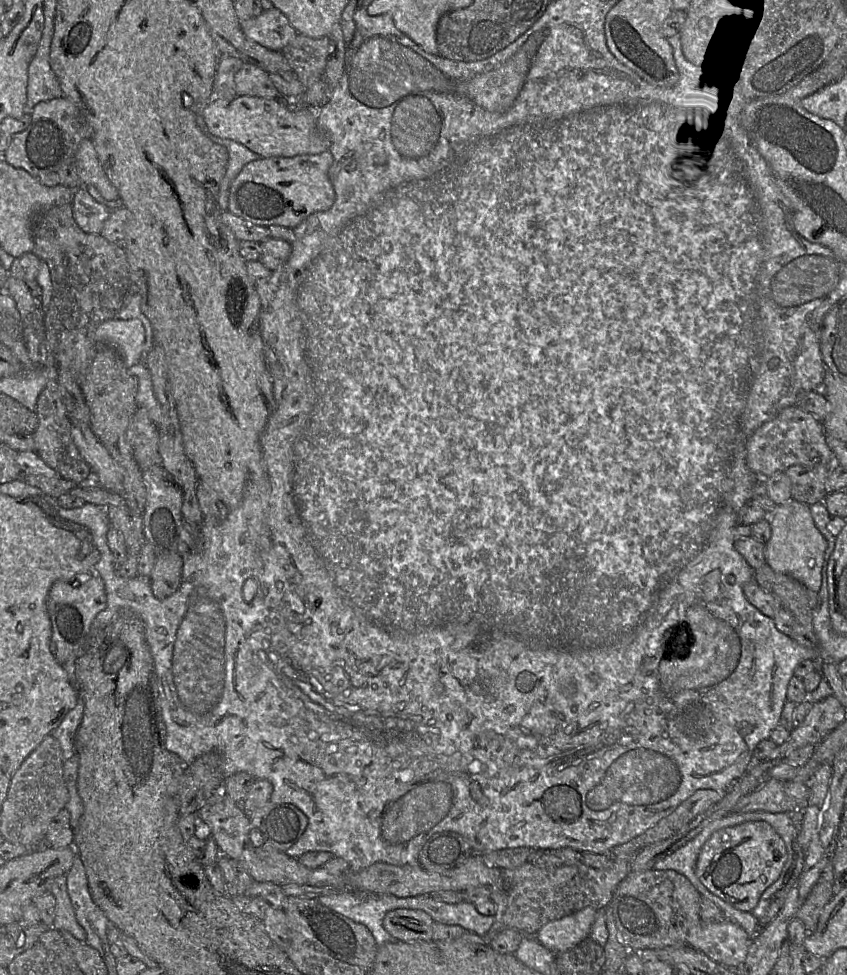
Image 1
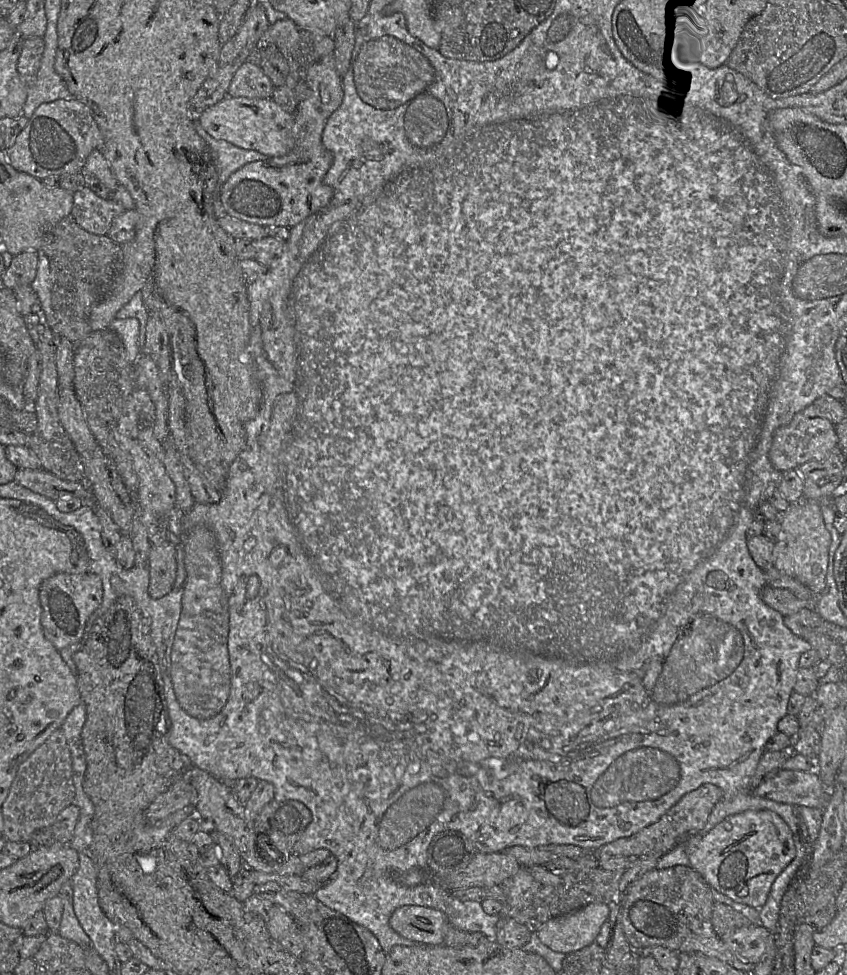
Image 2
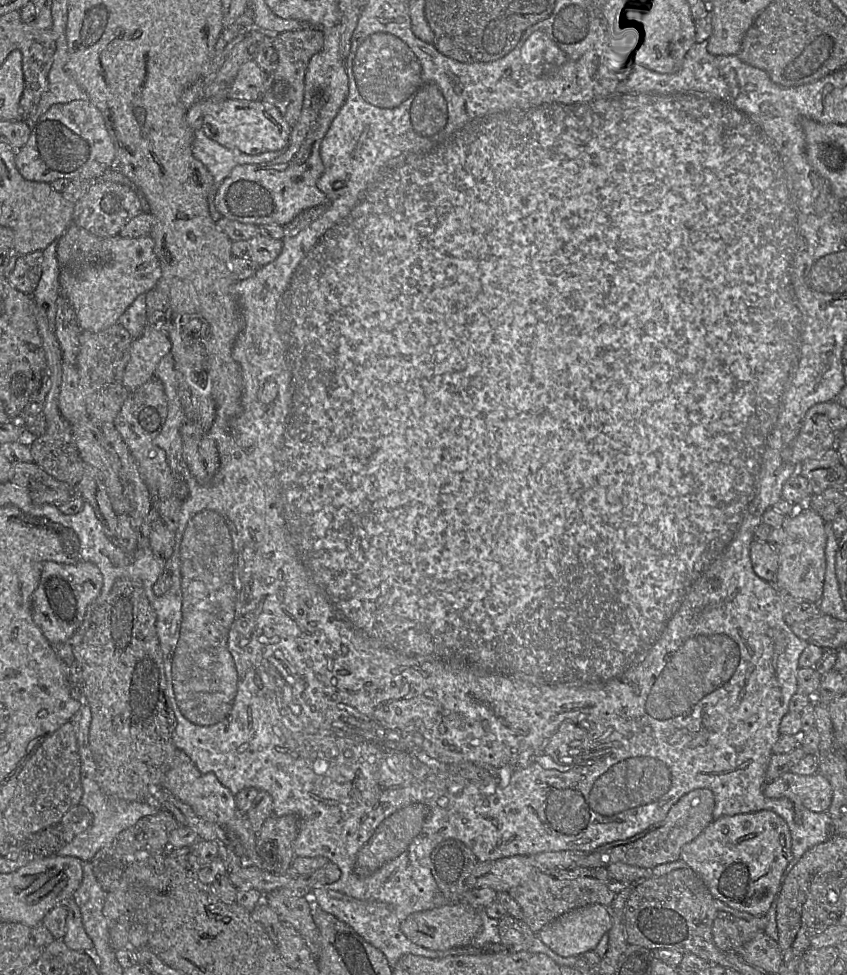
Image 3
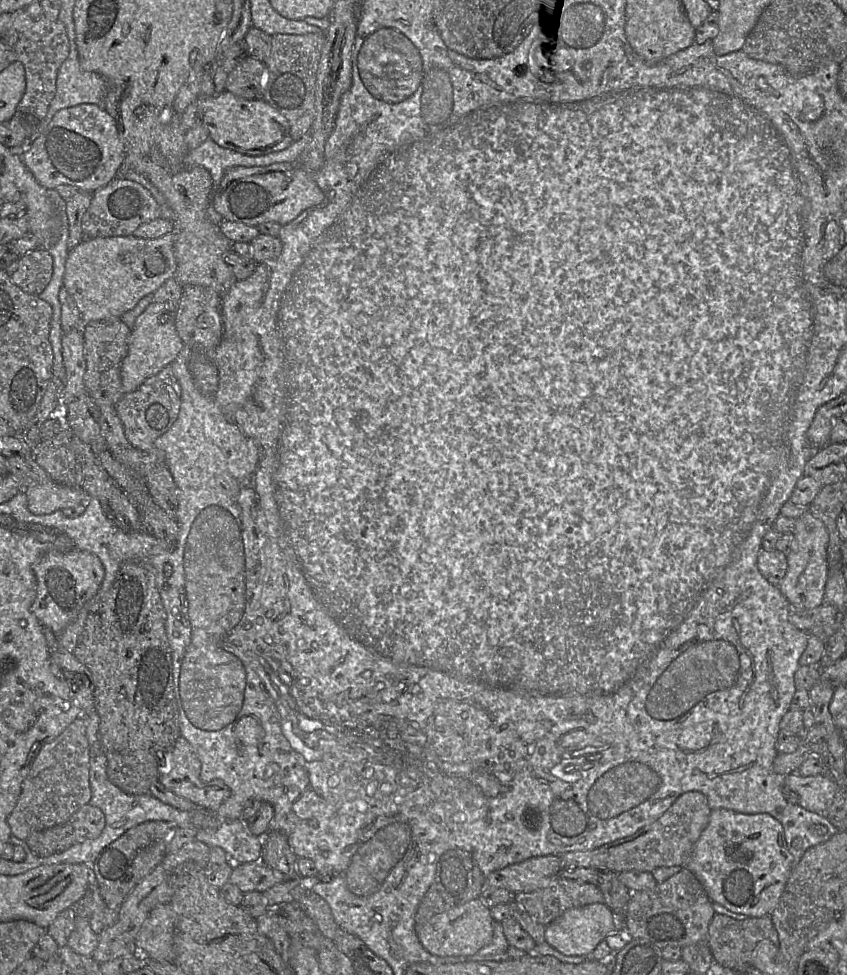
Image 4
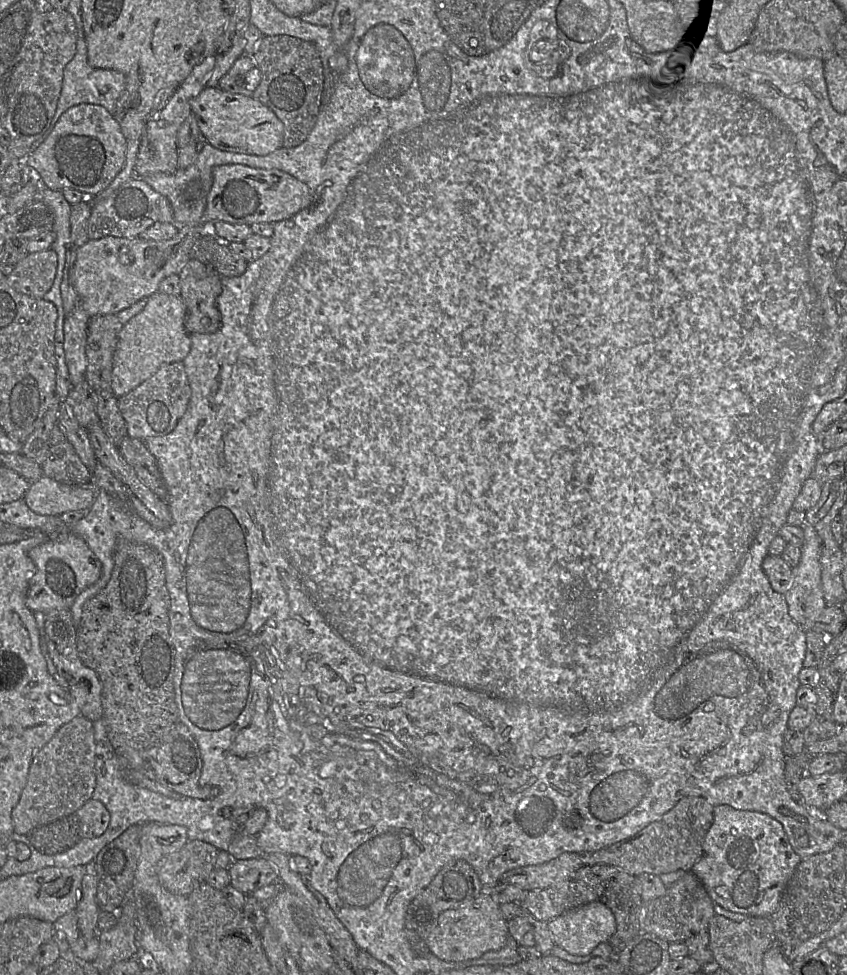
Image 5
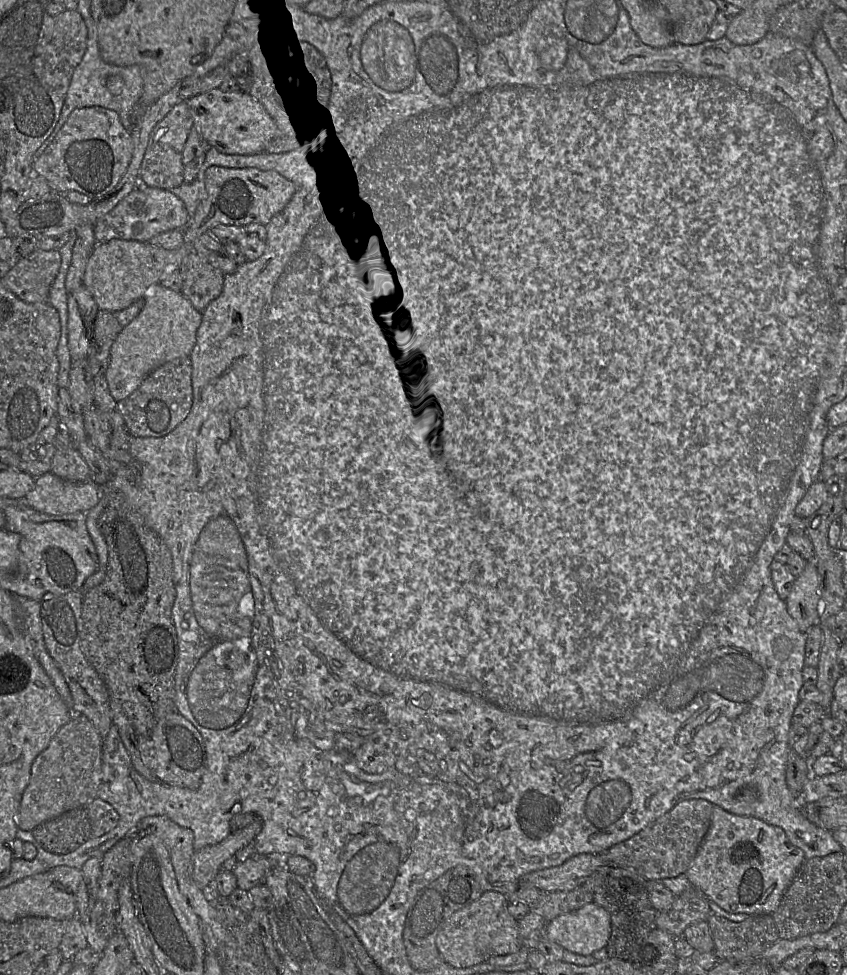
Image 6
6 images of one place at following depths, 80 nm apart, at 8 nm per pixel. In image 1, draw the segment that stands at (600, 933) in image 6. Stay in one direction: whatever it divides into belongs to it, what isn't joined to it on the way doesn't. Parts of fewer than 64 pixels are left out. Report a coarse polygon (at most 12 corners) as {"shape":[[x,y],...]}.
{"shape":[[592,907],[551,921],[536,934],[553,953],[590,937]]}

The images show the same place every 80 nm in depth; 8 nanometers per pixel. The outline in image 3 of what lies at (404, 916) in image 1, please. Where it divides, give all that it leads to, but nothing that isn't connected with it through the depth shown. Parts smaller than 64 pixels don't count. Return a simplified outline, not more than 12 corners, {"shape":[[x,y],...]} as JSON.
{"shape":[[447,904],[401,923],[412,942],[431,950],[472,944],[479,908]]}

